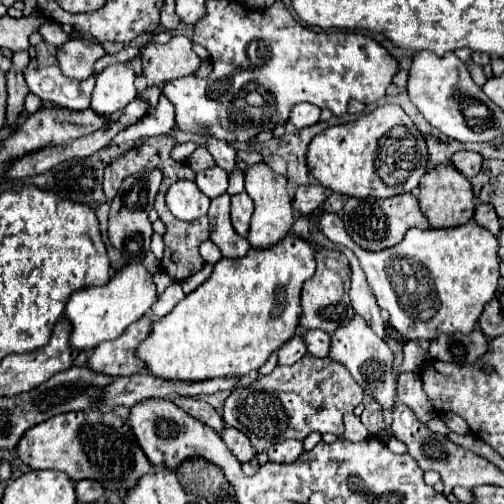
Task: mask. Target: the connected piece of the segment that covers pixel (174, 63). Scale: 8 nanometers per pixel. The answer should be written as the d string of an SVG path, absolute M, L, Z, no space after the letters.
M176 35L168 43L146 43L142 47L142 69L148 87L192 75L200 67L200 57L192 51L192 41Z

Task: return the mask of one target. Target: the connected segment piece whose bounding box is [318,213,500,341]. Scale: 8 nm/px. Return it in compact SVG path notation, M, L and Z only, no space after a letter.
M322 213L318 227L332 243L354 251L378 307L390 313L390 325L408 341L430 341L440 333L456 331L468 335L498 287L498 239L474 221L452 229L412 227L402 243L382 251L366 251L356 245L336 213Z

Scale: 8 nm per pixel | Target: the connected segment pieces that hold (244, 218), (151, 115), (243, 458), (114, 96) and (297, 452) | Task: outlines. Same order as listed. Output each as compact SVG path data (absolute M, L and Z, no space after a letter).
M238 193L232 197L232 207L230 207L230 217L232 217L232 225L236 229L238 235L246 237L248 229L250 229L250 217L254 213L254 205L252 199L248 197L248 193Z
M160 95L158 105L150 109L138 123L130 125L126 131L118 133L112 143L124 143L124 141L138 141L150 135L168 135L176 129L176 113L174 105L166 95Z
M226 429L222 433L222 441L226 443L226 447L232 451L232 455L244 465L248 461L252 461L256 457L254 447L250 445L250 441L246 439L246 435L242 435L238 429Z
M126 63L108 65L96 77L96 87L92 93L92 109L100 115L108 115L122 109L138 95L134 79L136 75L132 67L128 67Z
M284 441L284 443L278 443L274 447L268 449L268 461L274 461L274 463L292 463L296 461L300 455L302 455L302 443L298 441Z

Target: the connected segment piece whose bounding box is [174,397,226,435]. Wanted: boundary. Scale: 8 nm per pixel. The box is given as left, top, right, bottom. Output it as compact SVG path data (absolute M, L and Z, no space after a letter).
M176 397L174 403L176 403L180 409L184 409L188 415L192 415L194 419L198 419L198 421L202 421L204 425L212 427L218 435L226 429L222 417L220 417L208 403L198 401L198 399L192 399L192 397Z

